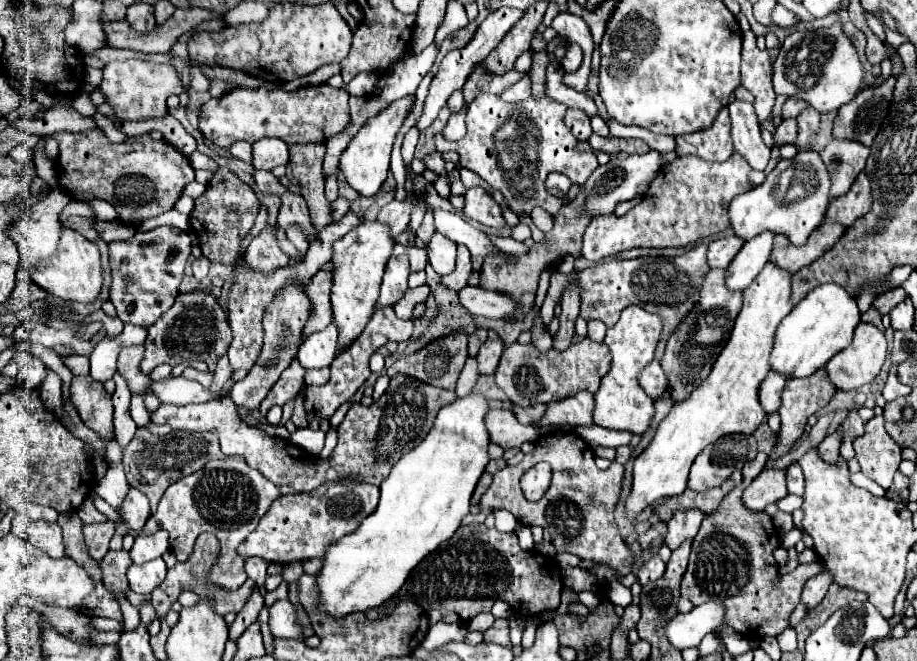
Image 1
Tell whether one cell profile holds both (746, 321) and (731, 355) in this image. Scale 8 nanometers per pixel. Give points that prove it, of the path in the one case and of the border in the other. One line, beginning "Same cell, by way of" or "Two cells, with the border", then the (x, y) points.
Same cell, by way of (739, 337)

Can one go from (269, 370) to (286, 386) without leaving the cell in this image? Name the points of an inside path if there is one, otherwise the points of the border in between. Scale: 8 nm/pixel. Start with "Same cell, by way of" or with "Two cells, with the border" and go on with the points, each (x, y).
Two cells, with the border (258, 409), (263, 399), (273, 388), (273, 385), (281, 378), (281, 373), (288, 369), (289, 365), (296, 360)

